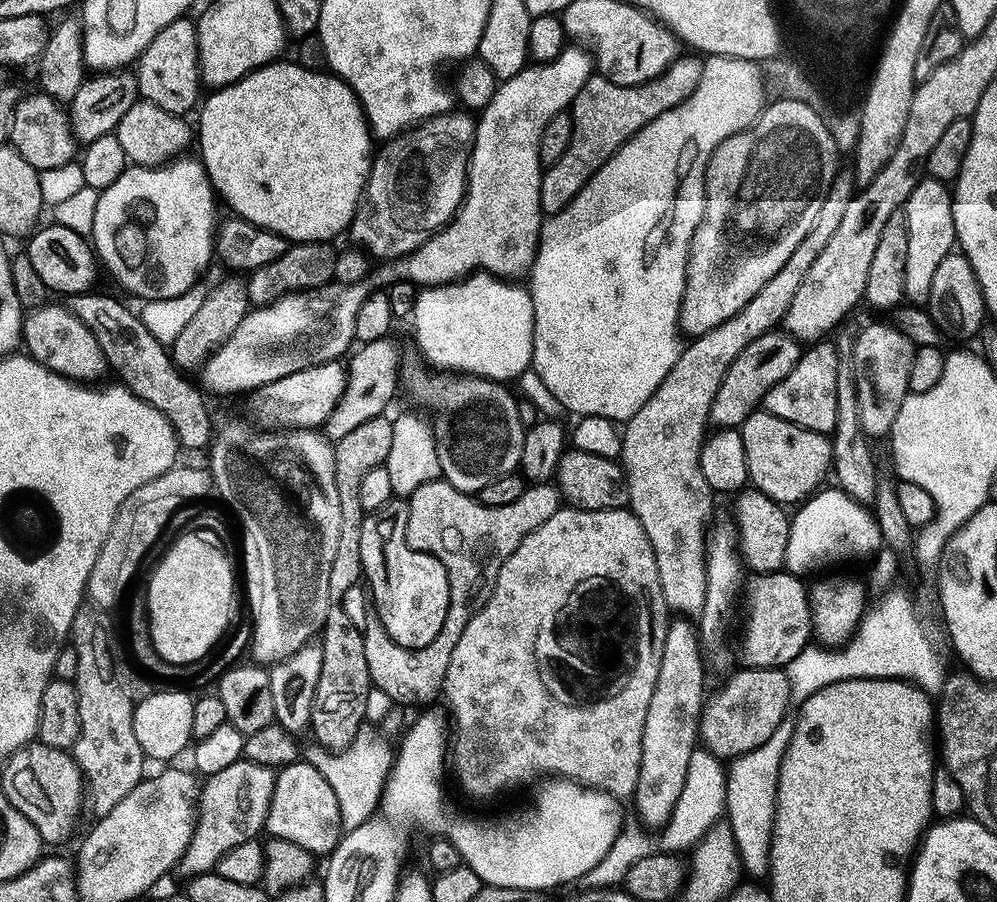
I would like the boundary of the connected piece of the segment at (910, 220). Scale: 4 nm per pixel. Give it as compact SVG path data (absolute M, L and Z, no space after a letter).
M931 178L921 179L902 209L910 238L906 253L904 294L916 306L923 305L927 301L930 294L930 282L934 282L938 262L942 262L942 258L946 258L946 254L957 247L952 213L952 192L944 188L947 187L941 181Z

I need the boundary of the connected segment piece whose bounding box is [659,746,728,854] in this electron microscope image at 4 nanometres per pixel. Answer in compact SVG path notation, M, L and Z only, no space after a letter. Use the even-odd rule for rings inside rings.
M703 746L697 747L696 753L690 758L690 770L686 770L686 786L682 786L682 795L679 796L668 823L659 833L659 847L663 851L680 854L683 853L683 848L691 849L725 815L727 781L726 768L720 757Z

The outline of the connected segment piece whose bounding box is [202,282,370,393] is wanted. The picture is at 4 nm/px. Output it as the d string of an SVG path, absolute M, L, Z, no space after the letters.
M329 282L317 288L309 288L307 292L288 292L272 304L253 307L244 315L234 334L226 337L223 344L204 361L203 387L209 393L244 392L247 388L257 390L270 382L278 382L278 378L286 378L286 374L298 374L298 370L306 370L310 366L318 366L331 360L340 360L343 352L347 353L356 340L354 322L358 318L362 302L366 302L370 291L369 285L365 284Z

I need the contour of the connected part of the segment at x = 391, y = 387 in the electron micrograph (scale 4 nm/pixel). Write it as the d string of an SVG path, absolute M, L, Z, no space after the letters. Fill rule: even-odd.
M392 338L360 344L351 353L351 356L352 361L347 361L346 364L348 381L342 398L338 402L338 406L334 406L330 418L322 425L323 435L333 442L346 438L346 434L350 434L350 430L362 426L362 422L370 422L370 418L385 415L389 411L388 403L396 396L396 387L399 384L401 387L402 384L400 348L392 341Z

